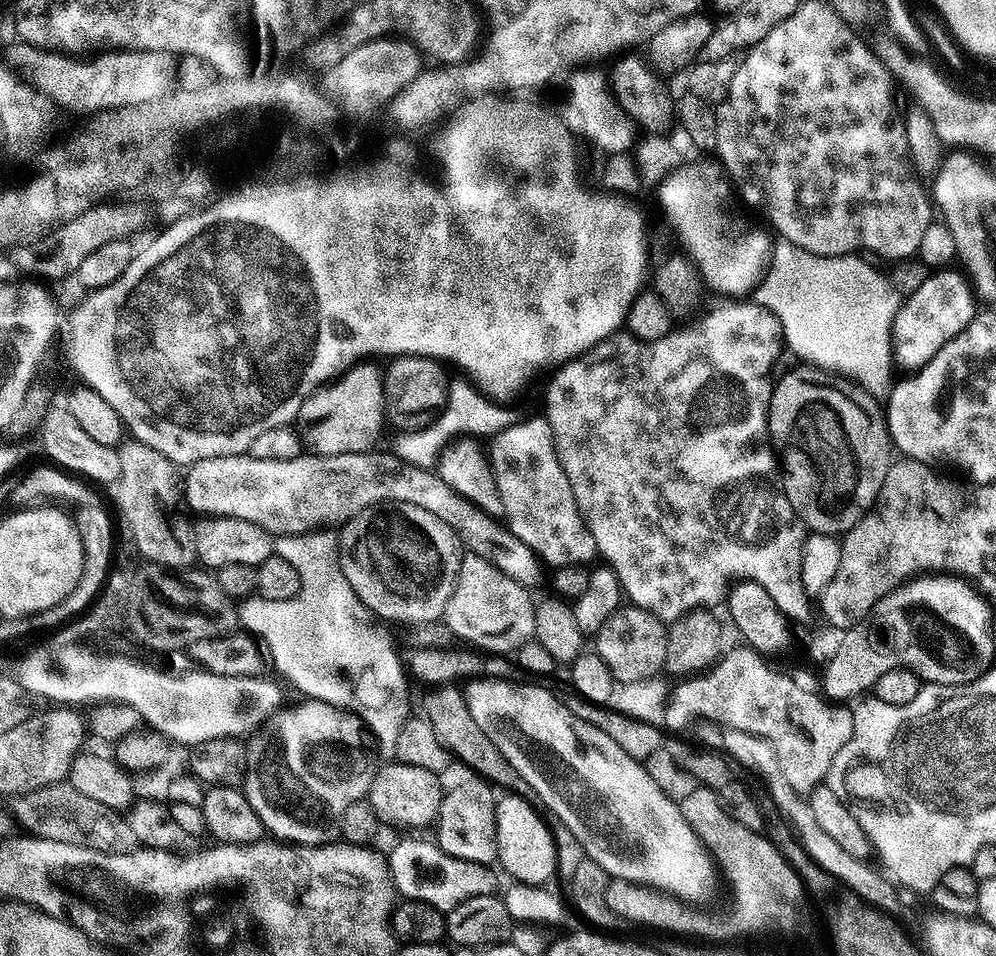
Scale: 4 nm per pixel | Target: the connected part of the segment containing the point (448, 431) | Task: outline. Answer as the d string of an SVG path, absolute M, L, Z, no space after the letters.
M466 378L451 379L448 384L447 400L434 420L426 427L397 435L392 446L393 453L406 464L416 468L433 469L445 445L459 438L486 440L500 433L508 424L505 412L497 403L488 399Z

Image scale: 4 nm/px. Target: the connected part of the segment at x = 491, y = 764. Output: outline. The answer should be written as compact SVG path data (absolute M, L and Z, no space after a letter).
M436 686L428 690L421 702L420 708L424 711L423 719L427 726L431 728L431 735L436 738L441 745L444 744L461 760L464 764L469 764L476 772L481 772L485 781L491 782L493 785L499 786L501 789L507 790L509 793L522 796L525 798L532 796L530 786L524 782L518 774L518 770L514 770L514 766L510 766L510 762L506 762L506 758L502 756L500 751L494 746L494 742L490 742L490 738L477 726L474 718L470 714L470 710L466 706L463 695L459 689L454 686Z

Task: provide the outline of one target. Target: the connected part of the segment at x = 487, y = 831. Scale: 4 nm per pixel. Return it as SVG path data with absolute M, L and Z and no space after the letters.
M464 780L461 784L456 784L452 789L445 791L440 798L440 812L434 821L436 828L435 843L446 854L454 858L460 858L466 862L486 864L489 866L497 863L496 854L496 810L494 807L494 788L491 783L479 782L475 784L472 780Z

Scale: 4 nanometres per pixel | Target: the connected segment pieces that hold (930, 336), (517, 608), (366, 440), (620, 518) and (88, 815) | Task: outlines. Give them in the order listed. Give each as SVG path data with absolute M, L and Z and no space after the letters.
M936 270L914 290L914 294L903 297L896 315L896 324L892 328L892 355L895 363L904 370L922 367L950 338L966 330L969 322L976 317L978 300L970 287L970 281L963 271Z
M475 554L460 561L460 572L454 577L452 593L444 607L445 624L465 645L488 654L512 654L518 646L533 639L534 600L516 581Z
M361 362L353 364L345 372L339 373L336 379L325 384L322 388L310 394L306 402L302 402L298 417L298 431L300 439L305 445L308 444L313 453L318 456L333 456L334 454L358 454L359 452L370 452L377 447L376 439L380 431L386 428L386 417L384 415L384 373L378 367L368 364L372 362Z
M724 302L721 308L702 317L689 328L673 330L657 340L638 340L631 332L621 330L614 336L607 336L602 342L575 356L567 364L559 365L551 373L548 393L544 396L542 415L552 431L552 441L560 459L562 470L570 482L570 490L576 499L580 515L584 517L590 534L596 543L597 553L605 556L607 567L620 580L623 595L628 596L633 605L658 619L671 622L685 616L694 608L713 606L721 603L730 582L753 580L766 590L771 599L776 596L774 606L779 612L784 604L800 604L800 600L810 598L802 582L802 549L806 529L790 506L778 475L778 456L768 449L768 407L772 397L772 367L782 352L780 325L766 309L755 302Z
M51 784L49 788L15 797L11 804L13 818L24 827L23 831L27 835L89 848L91 852L107 853L111 849L108 847L112 844L112 824L104 817L107 815L97 805L82 798L67 786Z

